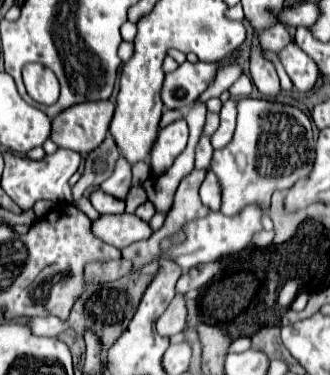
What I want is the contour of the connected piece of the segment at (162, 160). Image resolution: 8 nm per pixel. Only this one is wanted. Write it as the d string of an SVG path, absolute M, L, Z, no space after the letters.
M178 119L162 127L150 155L152 175L160 177L172 165L172 161L186 149L186 143L188 143L188 125L184 119Z

